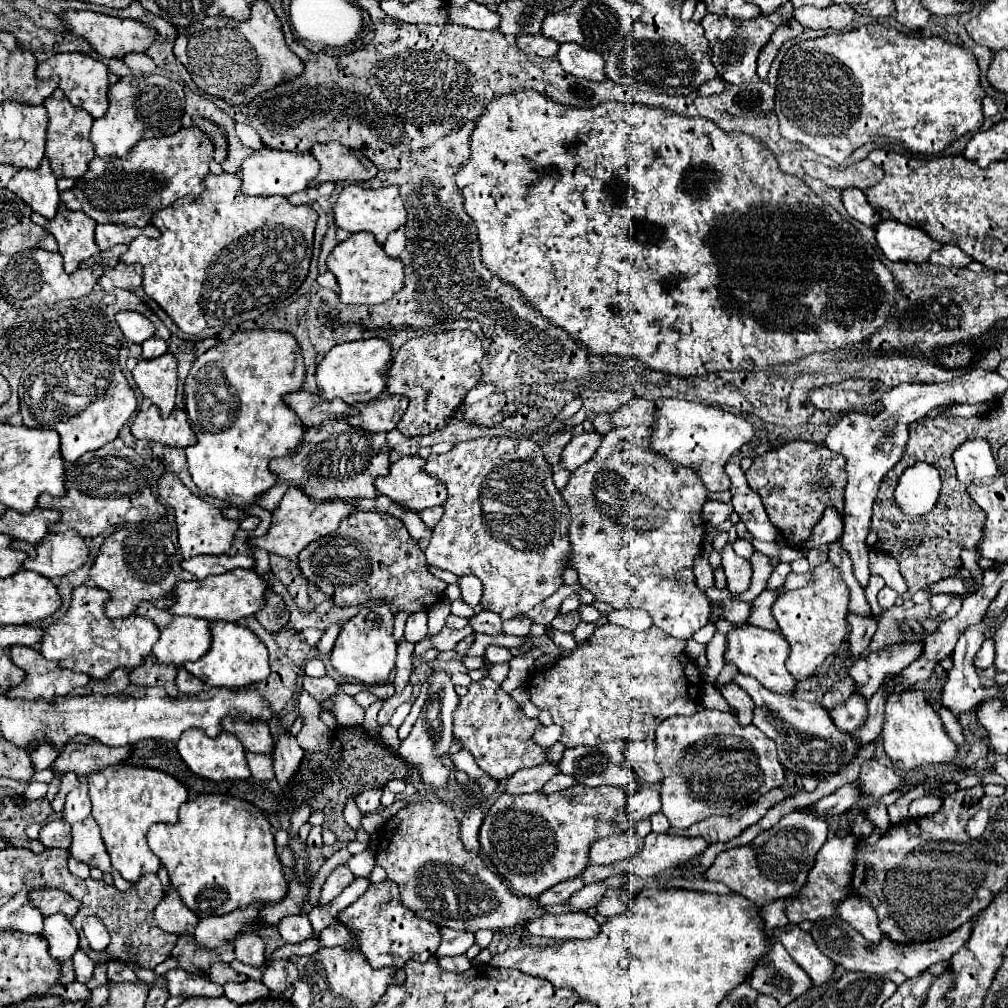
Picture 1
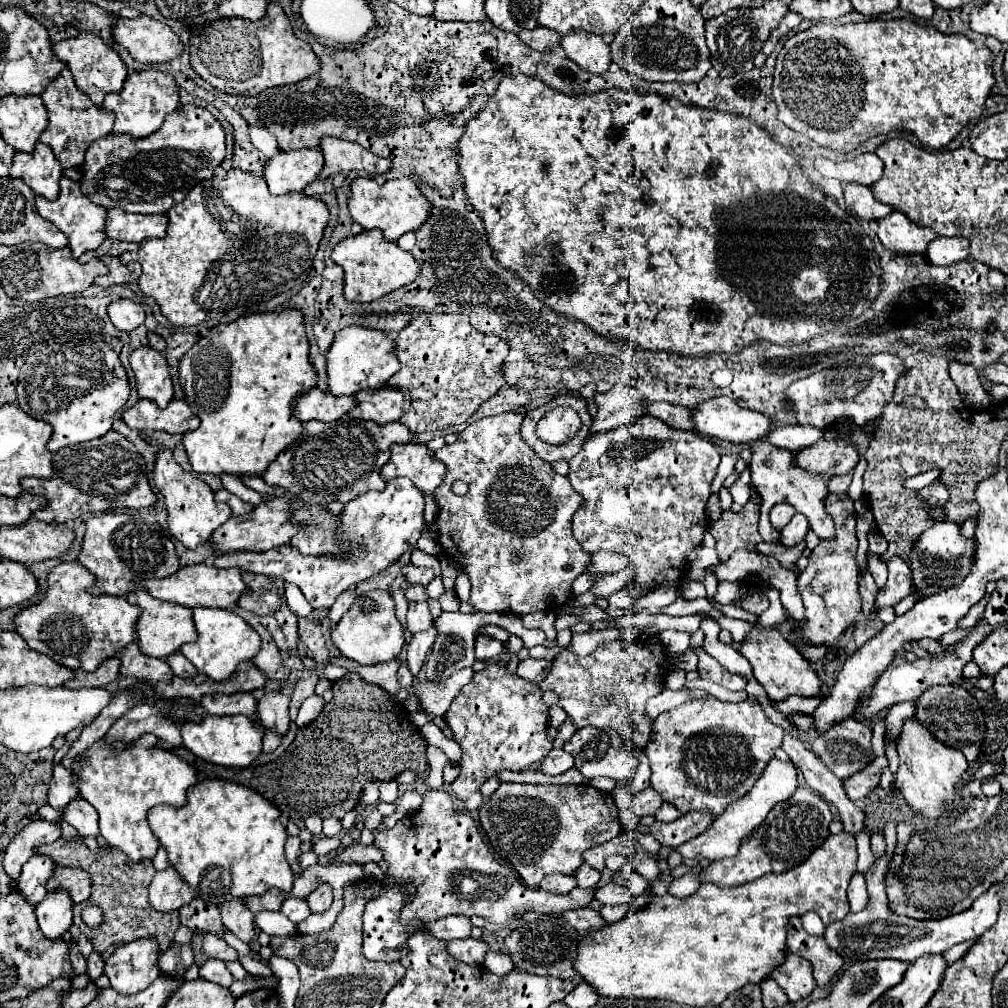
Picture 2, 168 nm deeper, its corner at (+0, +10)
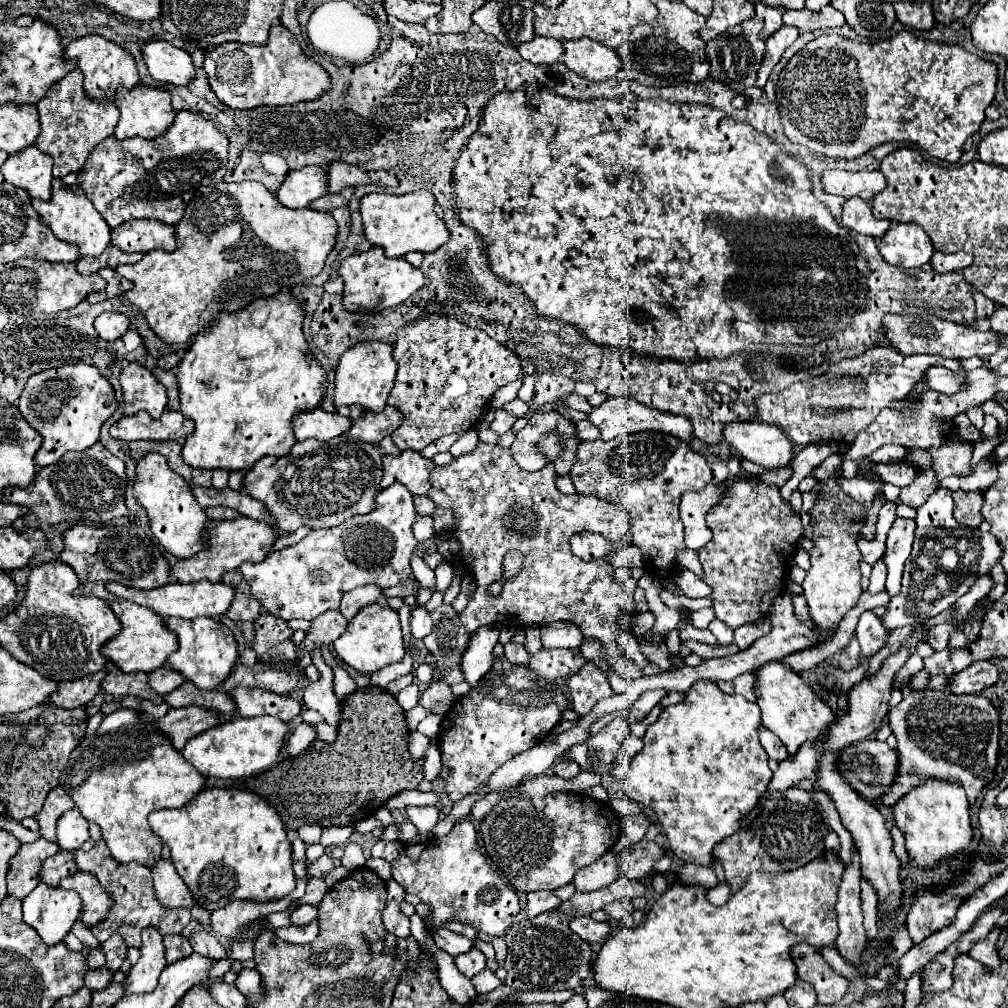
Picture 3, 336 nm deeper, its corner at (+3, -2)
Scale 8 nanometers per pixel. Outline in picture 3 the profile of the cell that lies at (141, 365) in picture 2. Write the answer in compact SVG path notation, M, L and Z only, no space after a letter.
M130 362L122 374L120 384L124 392L124 414L138 414L146 410L152 418L162 416L166 406L166 388L154 374L138 362Z

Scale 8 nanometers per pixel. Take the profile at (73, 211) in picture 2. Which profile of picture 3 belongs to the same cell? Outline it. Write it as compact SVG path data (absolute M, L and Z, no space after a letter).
M52 180L52 200L32 200L32 206L58 240L76 244L80 248L80 258L100 256L104 248L110 244L110 226L94 208L94 204L86 198L86 194L80 190L80 186L66 186L62 180Z

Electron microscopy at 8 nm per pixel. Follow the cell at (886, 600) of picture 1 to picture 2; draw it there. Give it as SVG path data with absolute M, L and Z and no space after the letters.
M867 552L867 564L869 564L869 572L871 572L875 584L881 588L887 580L887 564L881 560L879 554L873 554L873 552Z

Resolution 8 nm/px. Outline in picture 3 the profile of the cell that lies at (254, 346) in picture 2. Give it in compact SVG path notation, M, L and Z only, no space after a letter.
M282 290L270 298L260 298L242 312L222 314L210 328L194 336L192 346L178 364L180 412L194 420L196 430L182 446L182 460L202 470L250 470L264 456L286 456L296 444L292 432L292 416L302 410L316 408L326 392L326 374L310 356L302 334L304 310L298 300Z

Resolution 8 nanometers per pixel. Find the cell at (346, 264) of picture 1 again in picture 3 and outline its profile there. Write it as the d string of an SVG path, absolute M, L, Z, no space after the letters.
M372 246L366 252L348 256L340 264L338 274L344 280L342 302L350 312L378 312L382 308L398 306L426 284L426 278L420 268L414 268L404 258L386 258L384 248L380 246Z

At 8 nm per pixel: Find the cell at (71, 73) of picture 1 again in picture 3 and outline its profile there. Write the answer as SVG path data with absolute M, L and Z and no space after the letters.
M82 36L78 40L72 40L72 44L64 50L64 58L68 62L76 62L76 66L82 70L84 92L90 100L114 100L118 86L130 90L138 84L138 70L134 58L126 54L122 46L112 44L102 36Z

